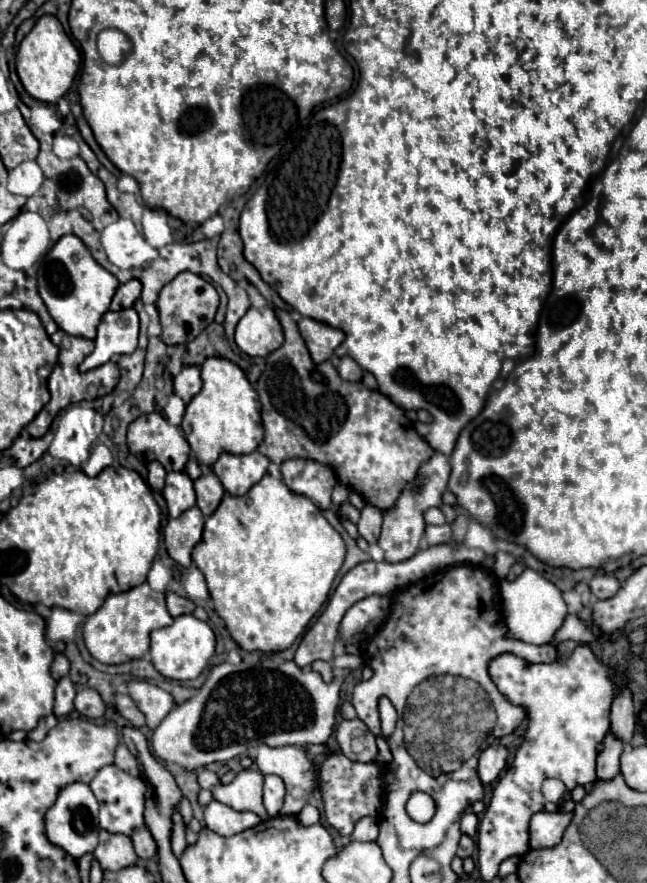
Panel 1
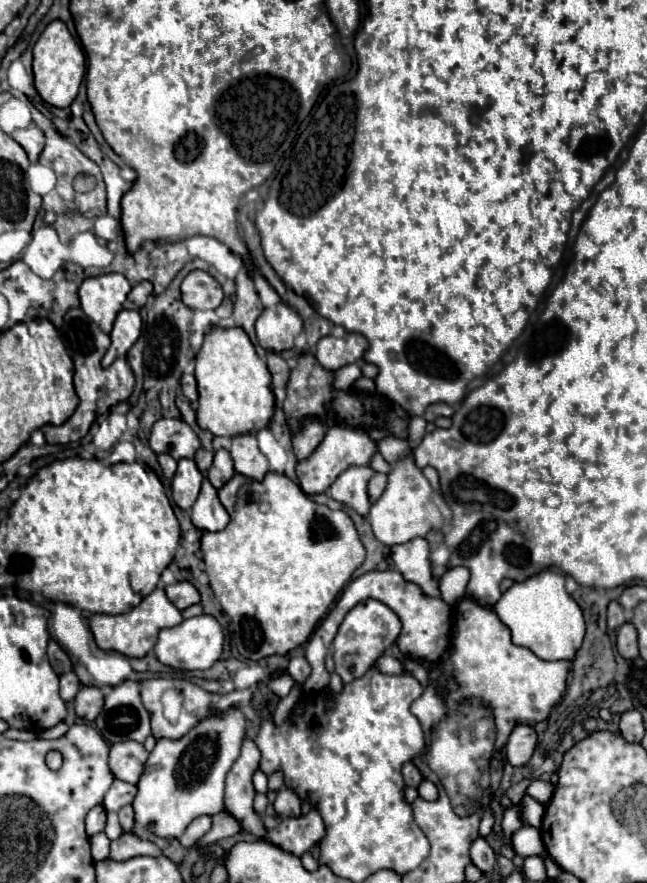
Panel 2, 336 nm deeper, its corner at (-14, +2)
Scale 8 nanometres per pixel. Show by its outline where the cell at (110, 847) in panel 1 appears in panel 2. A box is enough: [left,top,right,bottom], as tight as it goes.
[110,832,162,860]

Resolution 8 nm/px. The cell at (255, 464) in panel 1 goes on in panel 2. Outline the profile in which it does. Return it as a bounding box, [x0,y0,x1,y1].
[230,434,268,480]

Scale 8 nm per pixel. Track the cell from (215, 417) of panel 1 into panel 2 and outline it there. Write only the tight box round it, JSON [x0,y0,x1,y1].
[196,326,274,436]

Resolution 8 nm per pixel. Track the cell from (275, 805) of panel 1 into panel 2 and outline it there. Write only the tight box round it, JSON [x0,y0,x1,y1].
[274,788,302,818]

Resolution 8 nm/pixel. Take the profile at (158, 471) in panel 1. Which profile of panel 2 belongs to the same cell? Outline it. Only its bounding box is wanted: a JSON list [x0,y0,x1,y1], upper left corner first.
[158,454,176,480]

